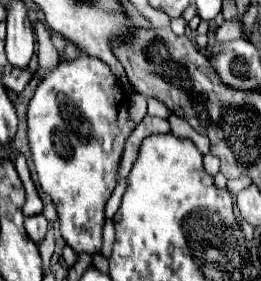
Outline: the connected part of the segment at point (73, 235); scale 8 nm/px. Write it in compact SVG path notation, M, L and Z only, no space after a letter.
M88 55L60 61L28 103L28 141L38 183L56 205L62 237L76 253L92 255L102 247L104 205L116 187L118 161L132 131L128 105L110 67Z

